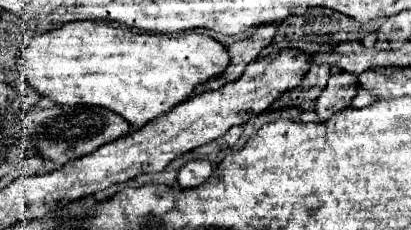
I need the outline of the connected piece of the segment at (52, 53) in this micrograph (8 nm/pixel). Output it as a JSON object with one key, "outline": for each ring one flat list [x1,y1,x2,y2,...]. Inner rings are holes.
{"outline":[[68,22,56,30,34,36,24,42,18,58,20,76,44,98,56,104,94,104,126,118,132,130,140,130,150,120,166,114,178,102,184,102,196,84,202,84,224,72,230,62,226,46,206,34,162,36,134,28,122,28,98,22]]}

